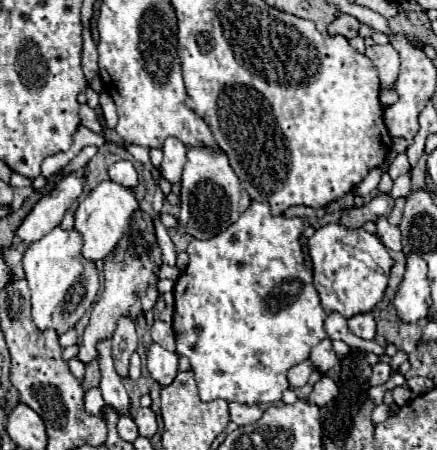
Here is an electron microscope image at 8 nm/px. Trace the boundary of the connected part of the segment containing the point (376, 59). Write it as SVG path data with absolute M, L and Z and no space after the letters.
M386 44L386 46L368 46L366 56L376 64L378 74L380 74L380 86L394 86L398 72L400 72L400 56L398 52Z

